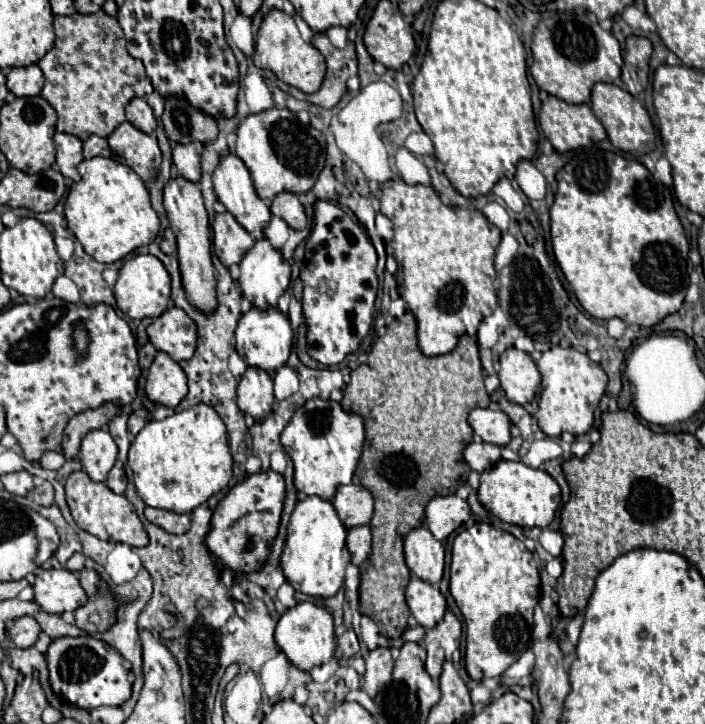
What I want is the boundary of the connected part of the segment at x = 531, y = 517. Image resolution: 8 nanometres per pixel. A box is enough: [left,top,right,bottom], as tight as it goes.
[479,460,561,526]

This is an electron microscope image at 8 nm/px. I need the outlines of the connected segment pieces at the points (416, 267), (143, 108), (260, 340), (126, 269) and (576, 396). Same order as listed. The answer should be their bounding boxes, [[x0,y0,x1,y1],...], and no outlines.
[[381,178,501,356],[125,98,155,134],[235,308,293,374],[113,254,171,320],[533,346,607,436]]

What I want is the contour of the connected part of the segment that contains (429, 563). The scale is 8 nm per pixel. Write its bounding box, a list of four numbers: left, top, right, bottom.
[405,526,445,586]

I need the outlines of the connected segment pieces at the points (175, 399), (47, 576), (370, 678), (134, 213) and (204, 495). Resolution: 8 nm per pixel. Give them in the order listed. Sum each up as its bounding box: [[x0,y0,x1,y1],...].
[[145,352,187,408],[33,568,87,614],[363,648,393,698],[65,156,159,264],[128,404,233,514]]

